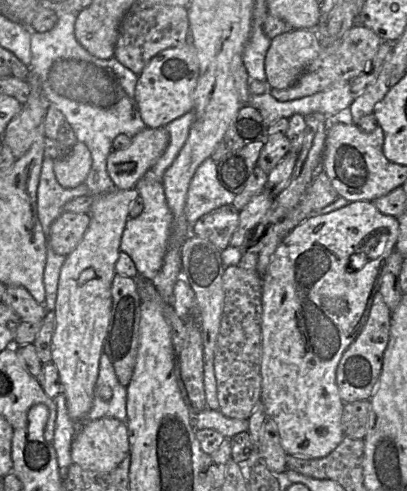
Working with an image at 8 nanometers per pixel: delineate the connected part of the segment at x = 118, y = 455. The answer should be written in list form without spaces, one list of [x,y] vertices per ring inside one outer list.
[[[112,417],[85,420],[77,426],[71,445],[73,464],[109,472],[129,454],[129,434],[124,422]]]

